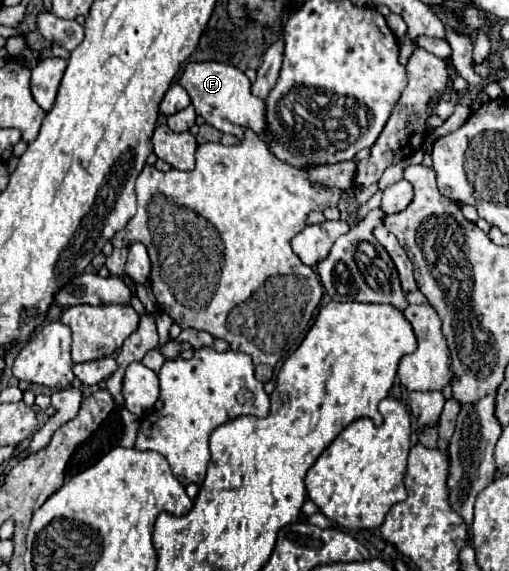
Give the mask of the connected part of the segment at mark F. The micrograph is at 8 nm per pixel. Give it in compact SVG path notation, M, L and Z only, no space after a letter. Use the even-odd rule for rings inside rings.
M191 61L179 77L179 85L189 93L197 115L201 115L205 123L213 125L221 133L231 133L237 139L243 139L245 129L251 127L267 143L267 121L263 121L265 101L251 93L251 81L237 67L217 61Z

